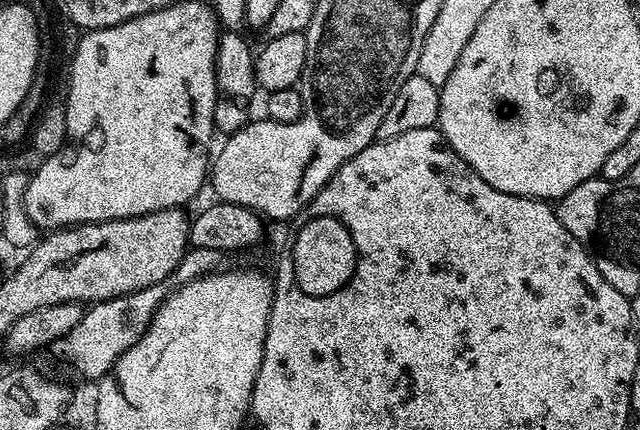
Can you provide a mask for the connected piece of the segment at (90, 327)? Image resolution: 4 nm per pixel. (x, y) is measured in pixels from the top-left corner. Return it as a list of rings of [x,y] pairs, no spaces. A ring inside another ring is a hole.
[[[156,284],[86,307],[85,317],[79,322],[79,326],[75,326],[75,330],[57,341],[55,351],[63,356],[79,375],[86,376],[90,382],[100,380],[109,373],[111,366],[115,366],[117,359],[127,350],[131,350],[137,339],[149,329],[153,315],[165,301],[166,295],[166,285]]]

